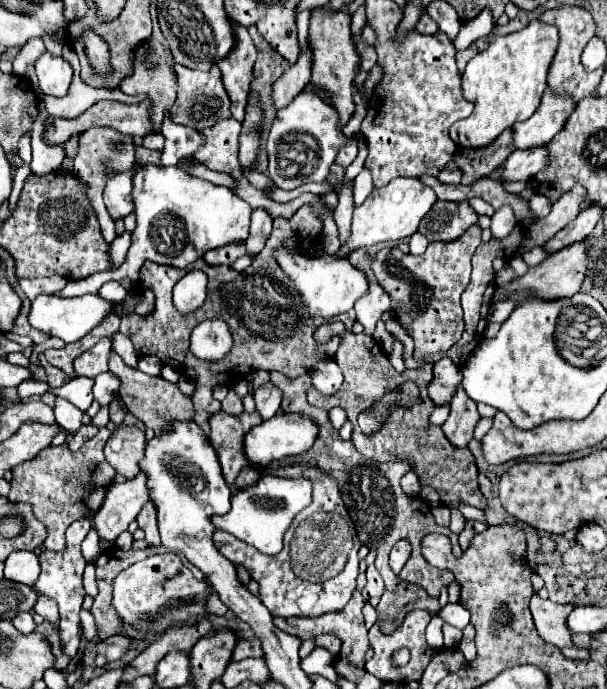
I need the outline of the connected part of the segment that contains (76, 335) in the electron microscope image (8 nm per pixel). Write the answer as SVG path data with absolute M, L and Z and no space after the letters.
M131 290L123 302L107 302L99 294L85 294L85 296L73 296L73 298L61 298L61 296L55 296L55 294L39 296L37 300L31 302L29 322L31 322L33 328L43 330L51 336L57 336L57 338L61 338L69 344L69 342L77 342L85 334L89 334L93 328L97 328L103 322L103 318L107 318L109 314L115 314L117 308L123 308L125 314L133 314L135 306L141 298L143 296L141 296L139 290Z

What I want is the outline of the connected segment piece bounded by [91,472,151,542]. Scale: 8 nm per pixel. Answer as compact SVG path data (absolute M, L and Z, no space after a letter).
M139 472L133 480L127 480L125 484L111 486L103 506L91 520L99 532L99 538L113 542L121 532L127 530L127 526L137 518L137 514L149 500L151 494L145 472Z

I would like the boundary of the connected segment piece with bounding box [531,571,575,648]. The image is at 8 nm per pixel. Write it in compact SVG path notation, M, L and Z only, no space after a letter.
M532 572L531 581L533 586L533 594L531 597L531 614L535 620L535 628L539 632L539 636L557 646L557 648L569 648L575 646L571 640L569 630L565 628L565 618L557 618L557 614L565 614L565 604L553 604L549 600L541 600L537 596L539 588L544 586L542 578L535 572Z

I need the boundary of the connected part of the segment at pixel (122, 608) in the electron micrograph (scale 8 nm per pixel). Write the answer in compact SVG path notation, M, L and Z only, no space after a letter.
M173 552L157 554L135 562L123 570L113 582L113 606L125 626L143 636L163 634L171 624L183 624L205 614L205 604L215 590L207 578L197 580Z

